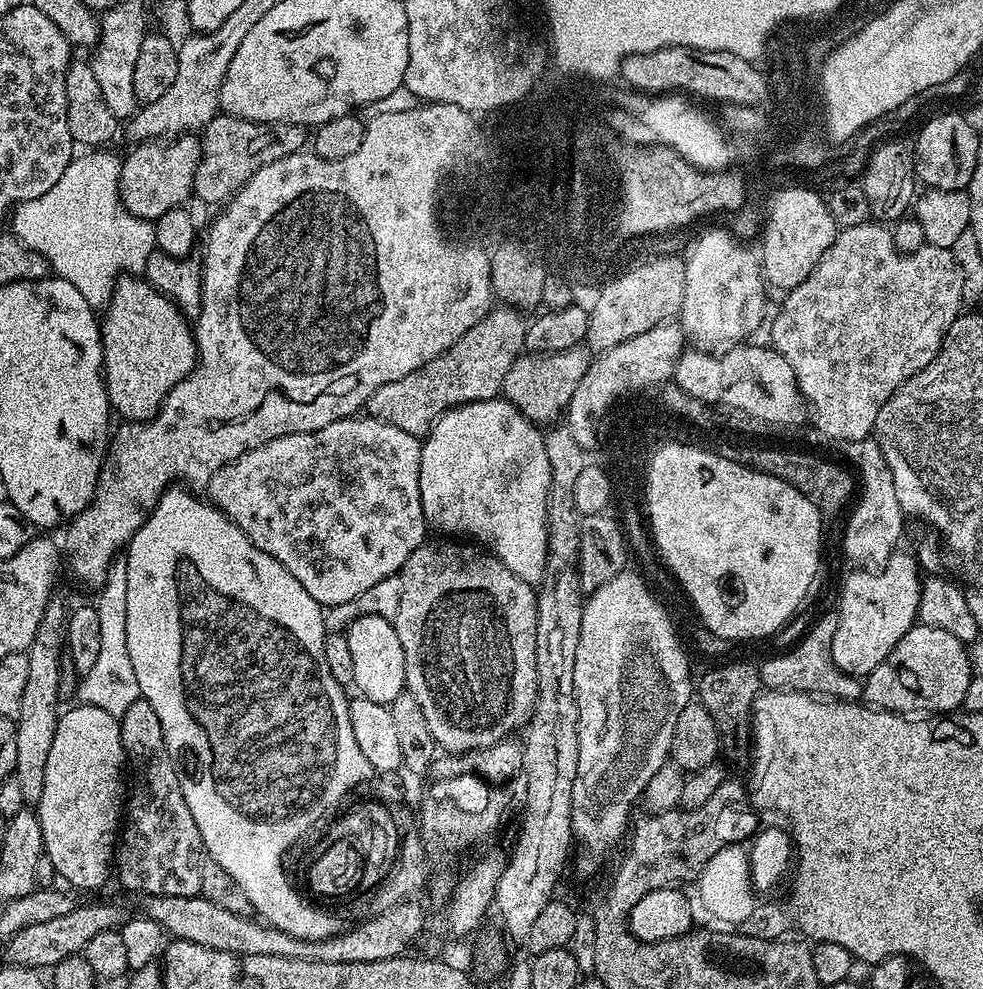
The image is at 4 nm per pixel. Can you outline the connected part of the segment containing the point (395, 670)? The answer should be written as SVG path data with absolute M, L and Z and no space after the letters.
M359 616L348 625L346 635L350 644L350 659L354 661L355 691L368 700L391 706L394 698L406 690L406 662L402 658L402 642L398 642L395 623L377 616Z

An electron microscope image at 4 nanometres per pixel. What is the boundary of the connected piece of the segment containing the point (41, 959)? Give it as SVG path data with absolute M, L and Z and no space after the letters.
M81 903L70 914L18 930L7 946L7 963L18 968L51 969L52 965L62 962L62 958L83 953L86 942L90 942L94 934L102 934L102 930L117 930L125 919L126 913L116 904Z

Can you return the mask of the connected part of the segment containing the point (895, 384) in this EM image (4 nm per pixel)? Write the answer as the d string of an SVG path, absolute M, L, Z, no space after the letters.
M869 222L860 226L839 229L830 250L826 250L826 254L822 256L818 266L810 274L810 278L806 278L806 282L794 286L785 296L788 297L785 298L784 305L781 306L780 313L777 314L776 321L772 324L771 347L780 352L782 358L786 358L786 362L790 362L790 370L794 370L794 378L798 382L800 392L810 405L811 419L813 421L816 419L817 430L832 440L849 440L849 442L866 440L873 435L878 410L882 410L882 406L886 406L892 393L897 392L911 376L918 374L918 370L925 368L936 357L944 341L944 335L948 333L957 316L961 315L964 304L962 270L954 258L952 249L939 248L925 243L924 247L913 252L900 252L894 246L891 231L880 222Z

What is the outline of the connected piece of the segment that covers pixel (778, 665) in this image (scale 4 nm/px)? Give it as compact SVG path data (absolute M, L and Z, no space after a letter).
M832 611L818 617L816 625L789 652L780 652L769 660L759 661L761 685L773 692L806 692L836 702L859 701L864 695L863 683L834 666L834 630L838 630L838 615Z

